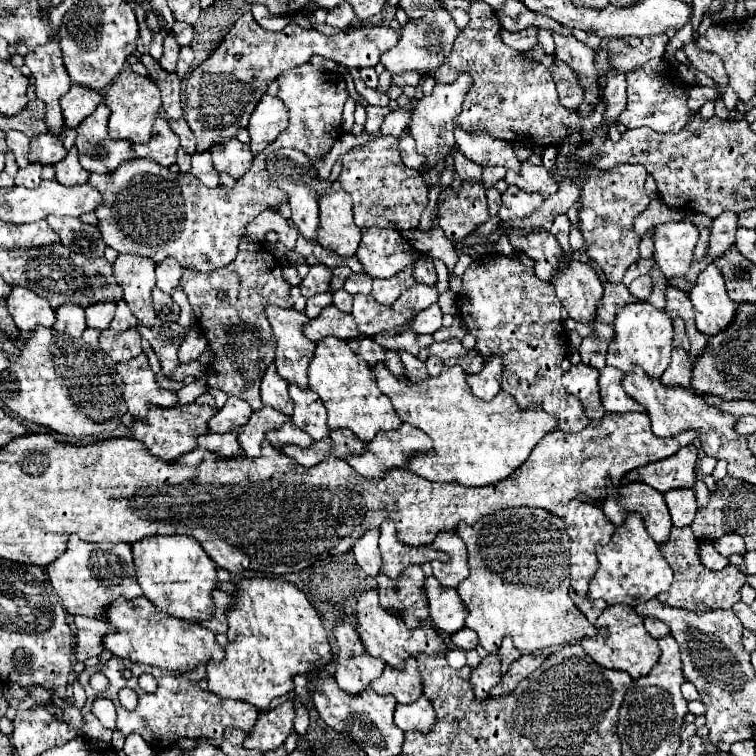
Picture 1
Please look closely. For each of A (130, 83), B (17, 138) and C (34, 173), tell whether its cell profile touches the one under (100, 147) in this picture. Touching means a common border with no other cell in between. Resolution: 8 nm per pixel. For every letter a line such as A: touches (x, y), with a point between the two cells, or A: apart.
A: touches (107, 127)
B: apart
C: apart

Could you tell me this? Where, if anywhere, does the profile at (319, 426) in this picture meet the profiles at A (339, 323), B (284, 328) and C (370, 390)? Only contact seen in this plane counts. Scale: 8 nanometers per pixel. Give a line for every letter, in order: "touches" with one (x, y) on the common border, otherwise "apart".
A: apart
B: touches (298, 386)
C: touches (323, 406)

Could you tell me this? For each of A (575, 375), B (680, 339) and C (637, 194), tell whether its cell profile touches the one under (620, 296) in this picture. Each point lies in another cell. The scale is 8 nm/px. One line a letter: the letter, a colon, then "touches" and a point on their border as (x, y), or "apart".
A: apart
B: apart
C: touches (614, 282)

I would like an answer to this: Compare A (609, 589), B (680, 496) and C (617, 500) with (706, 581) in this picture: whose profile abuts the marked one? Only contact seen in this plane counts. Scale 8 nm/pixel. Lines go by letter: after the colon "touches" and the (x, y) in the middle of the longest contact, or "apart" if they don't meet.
A: touches (671, 570)
B: touches (681, 527)
C: touches (669, 537)

